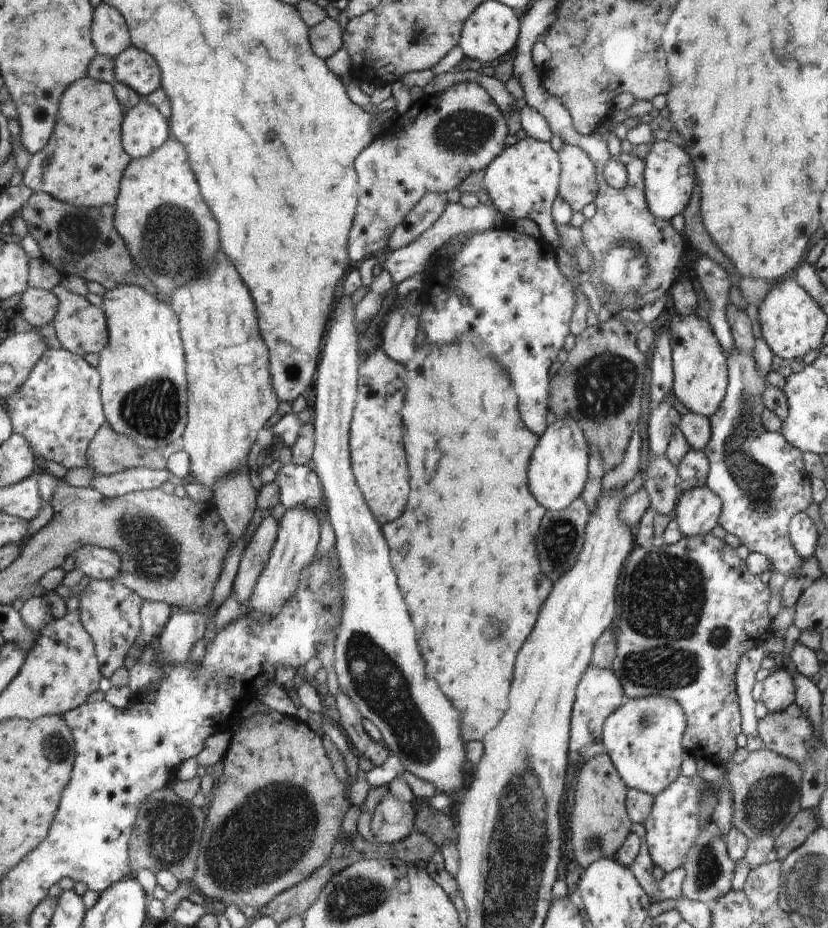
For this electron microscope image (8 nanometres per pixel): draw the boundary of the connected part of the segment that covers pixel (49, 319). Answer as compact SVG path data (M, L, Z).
M33 288L22 295L20 312L23 318L34 328L46 327L56 323L61 308L61 301L54 292L47 289Z

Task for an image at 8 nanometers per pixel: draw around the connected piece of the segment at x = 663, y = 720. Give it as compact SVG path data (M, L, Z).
M650 696L630 699L624 707L608 716L603 725L602 745L628 788L650 793L655 798L679 779L683 758L680 740L686 728L685 715L678 702Z

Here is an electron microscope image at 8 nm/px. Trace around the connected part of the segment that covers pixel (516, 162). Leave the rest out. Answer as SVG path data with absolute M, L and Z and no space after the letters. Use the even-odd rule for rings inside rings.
M526 137L510 146L487 167L483 179L495 210L508 222L514 219L532 220L538 227L539 239L554 250L561 248L562 240L562 234L552 217L553 205L559 196L556 194L559 192L558 176L562 176L558 158L559 154L556 154L549 143Z

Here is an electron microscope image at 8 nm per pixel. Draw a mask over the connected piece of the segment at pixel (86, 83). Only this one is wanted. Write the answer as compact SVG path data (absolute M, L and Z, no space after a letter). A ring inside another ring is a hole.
M91 77L78 80L63 97L51 144L34 154L25 170L24 184L72 205L117 205L125 173L133 162L123 144L126 114L114 85Z

